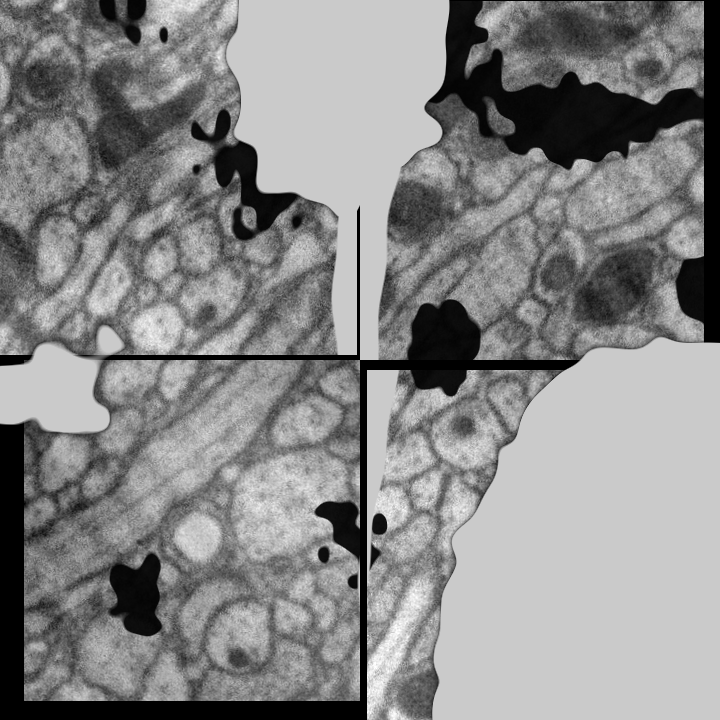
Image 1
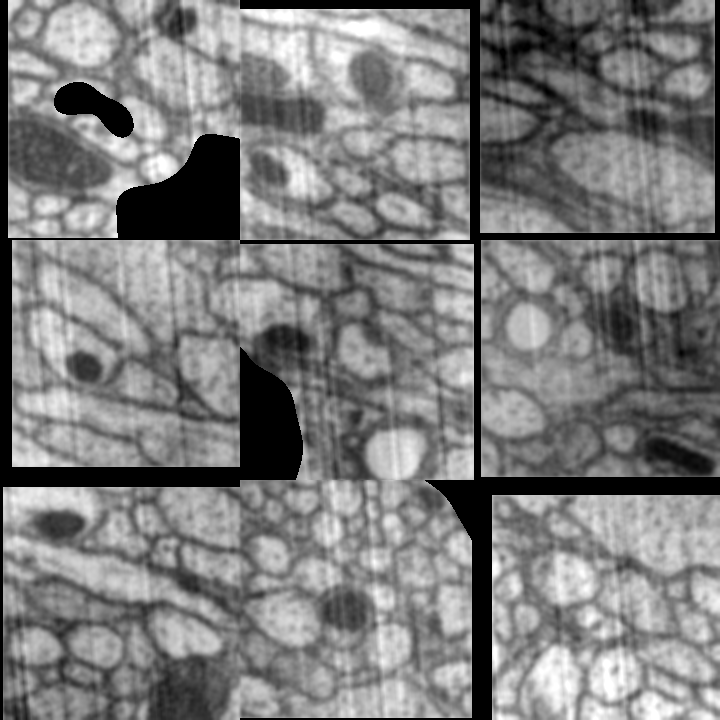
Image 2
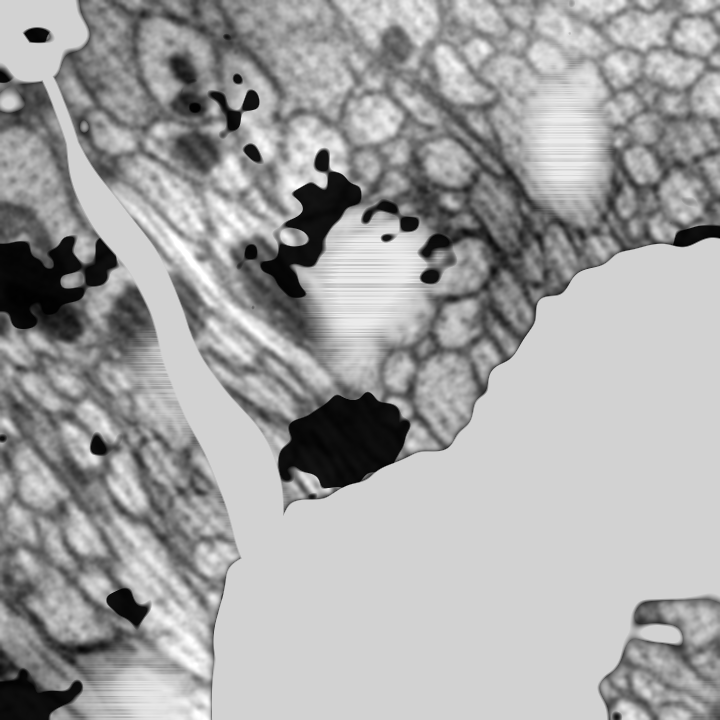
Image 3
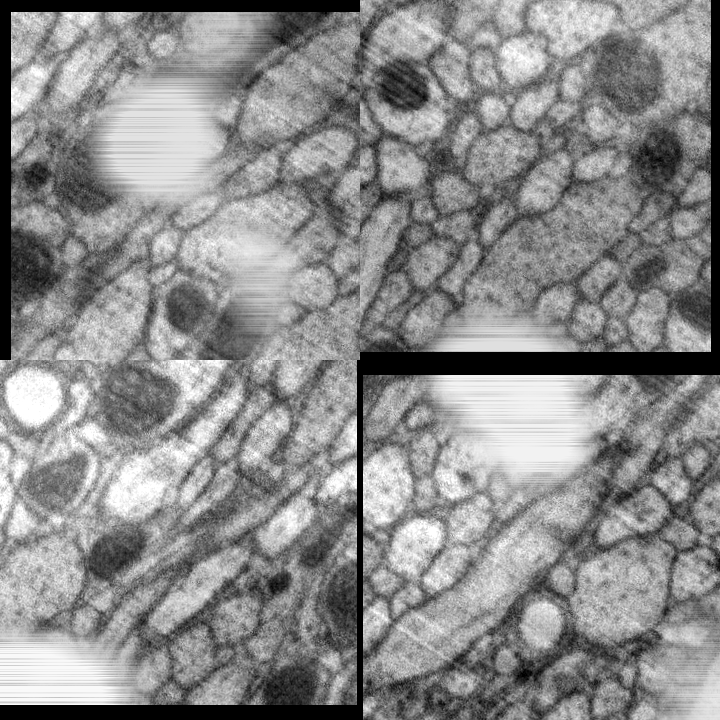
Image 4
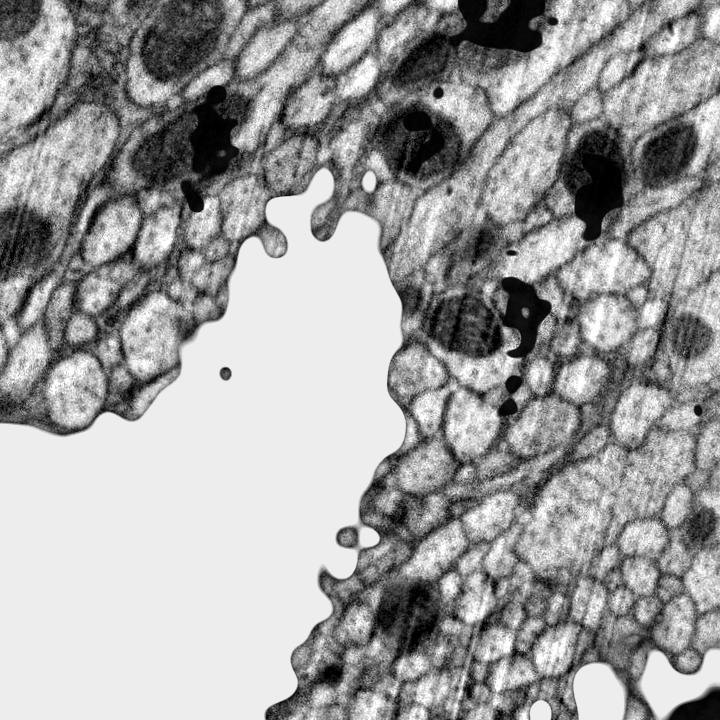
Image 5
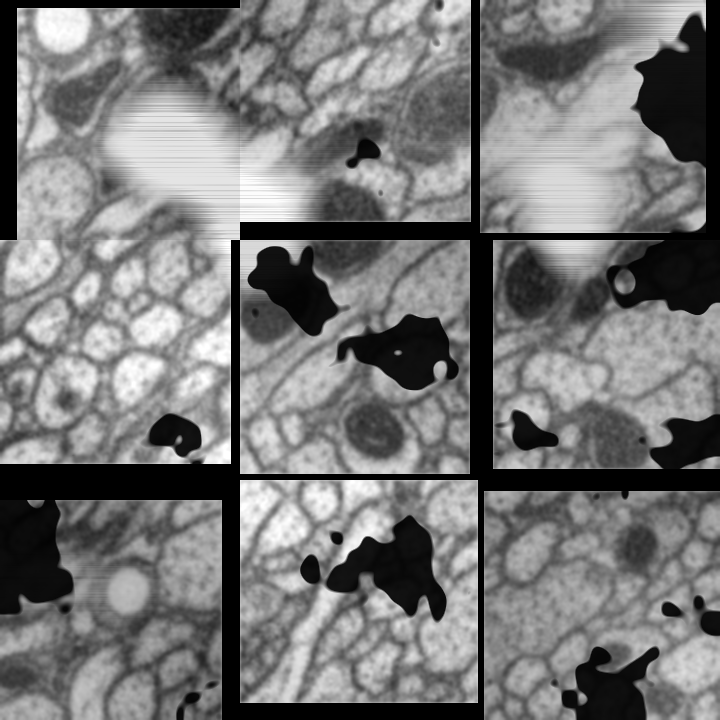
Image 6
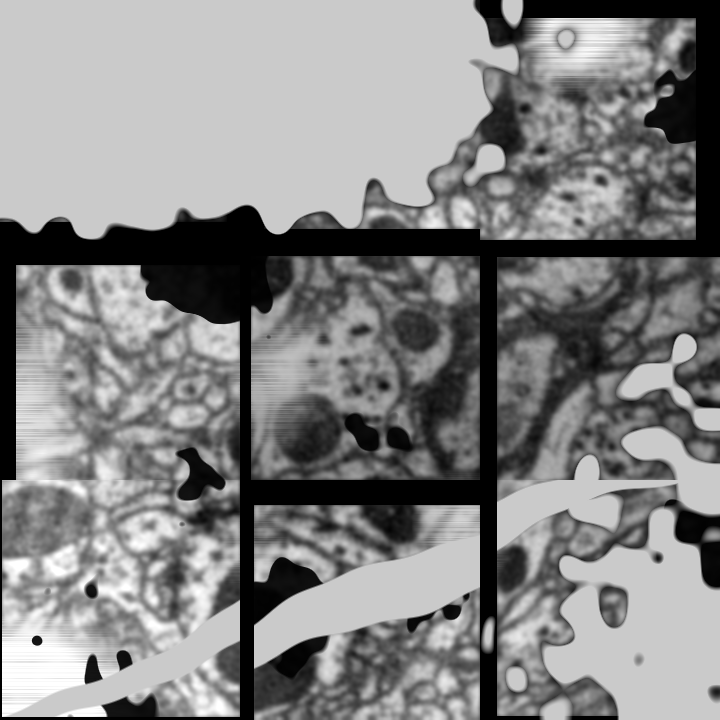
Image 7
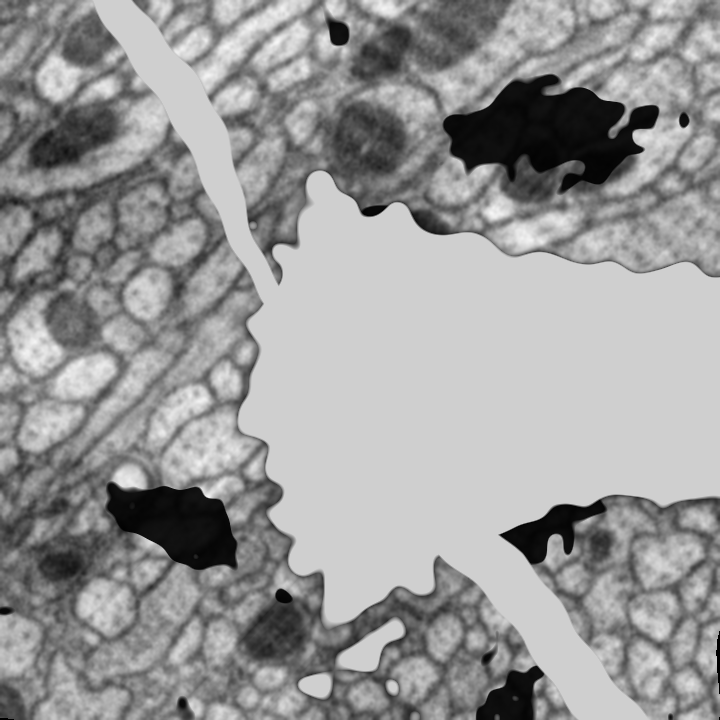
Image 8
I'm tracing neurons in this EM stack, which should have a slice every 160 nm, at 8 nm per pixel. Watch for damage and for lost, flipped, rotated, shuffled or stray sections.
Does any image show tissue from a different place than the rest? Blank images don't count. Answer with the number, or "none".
7

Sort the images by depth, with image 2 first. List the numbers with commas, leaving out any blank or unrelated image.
2, 3, 8, 5, 6, 4, 1

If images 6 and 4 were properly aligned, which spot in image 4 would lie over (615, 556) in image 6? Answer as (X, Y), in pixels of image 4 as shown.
(641, 169)

